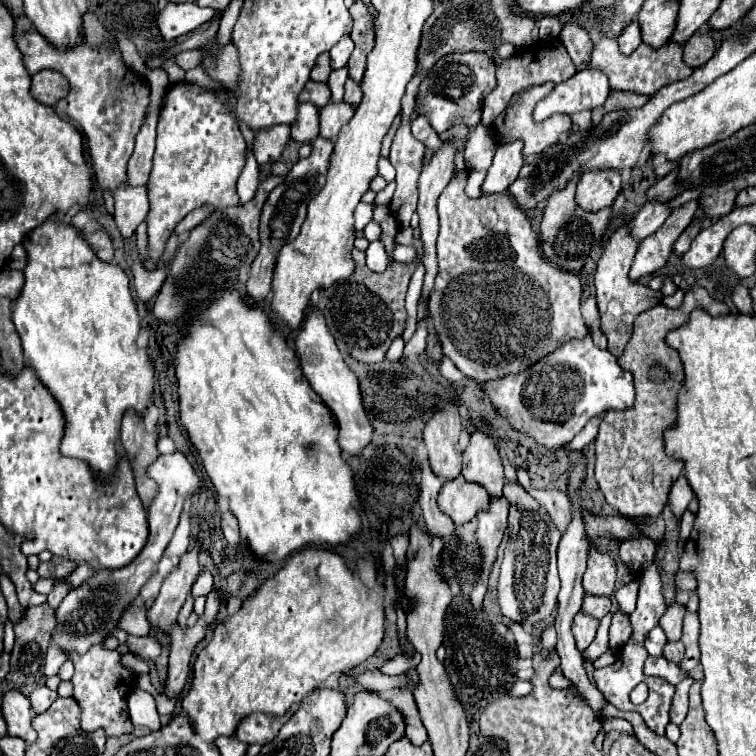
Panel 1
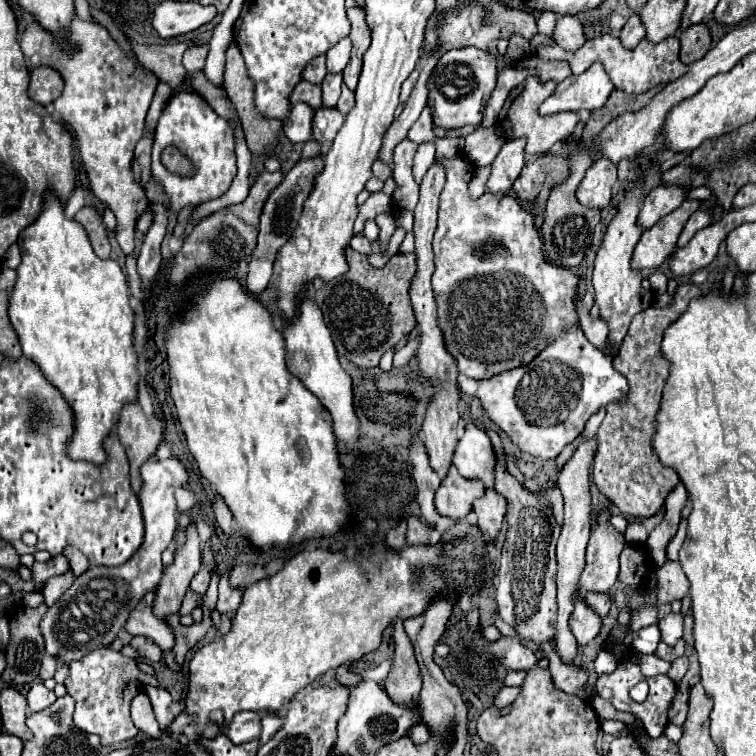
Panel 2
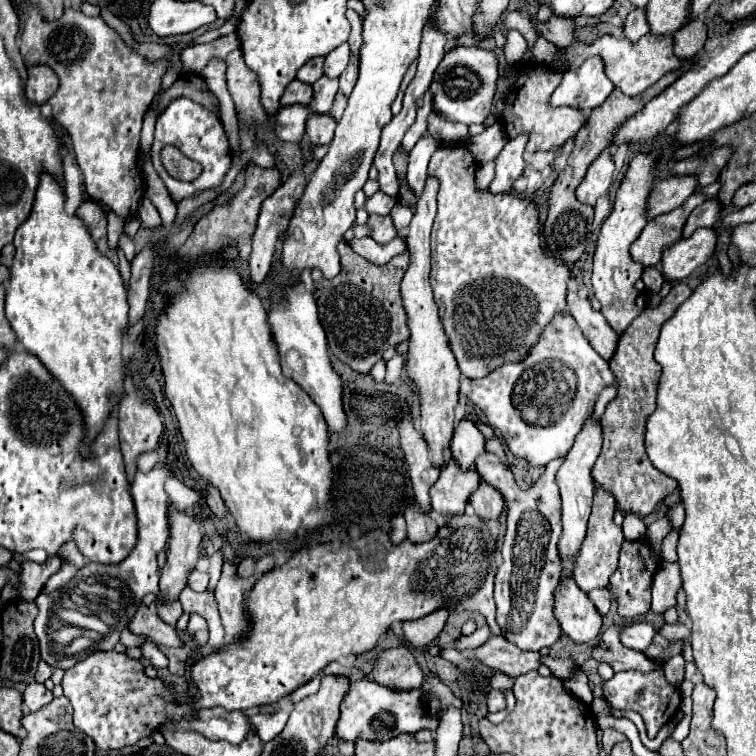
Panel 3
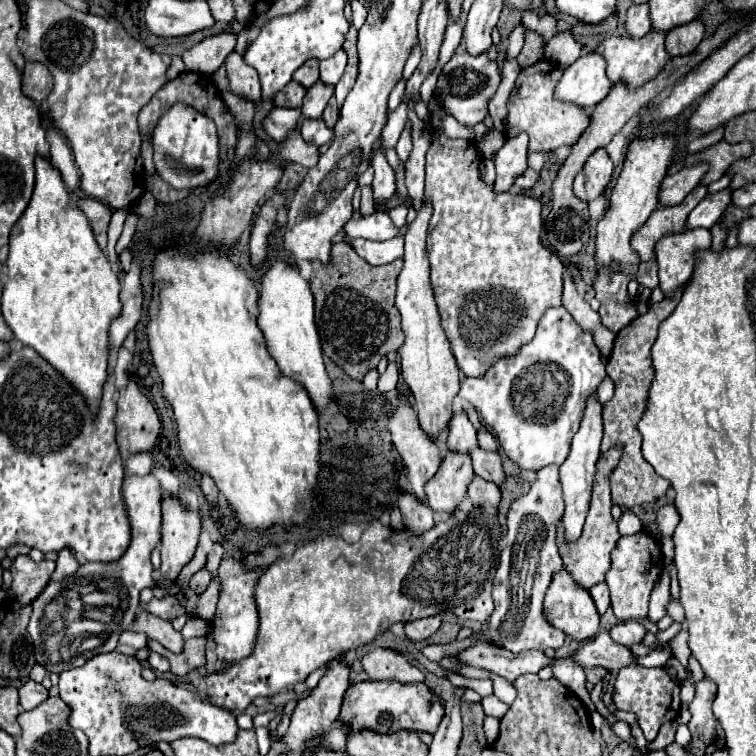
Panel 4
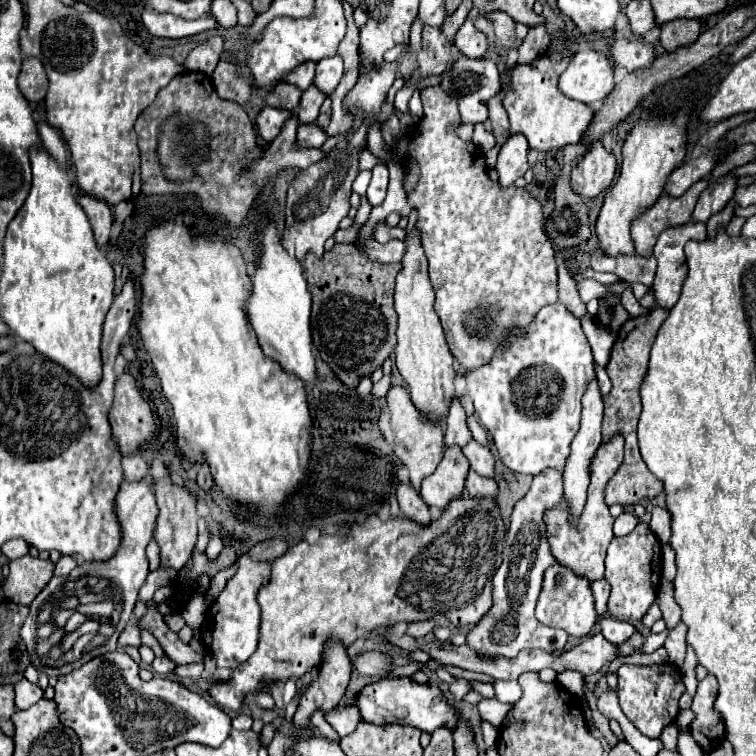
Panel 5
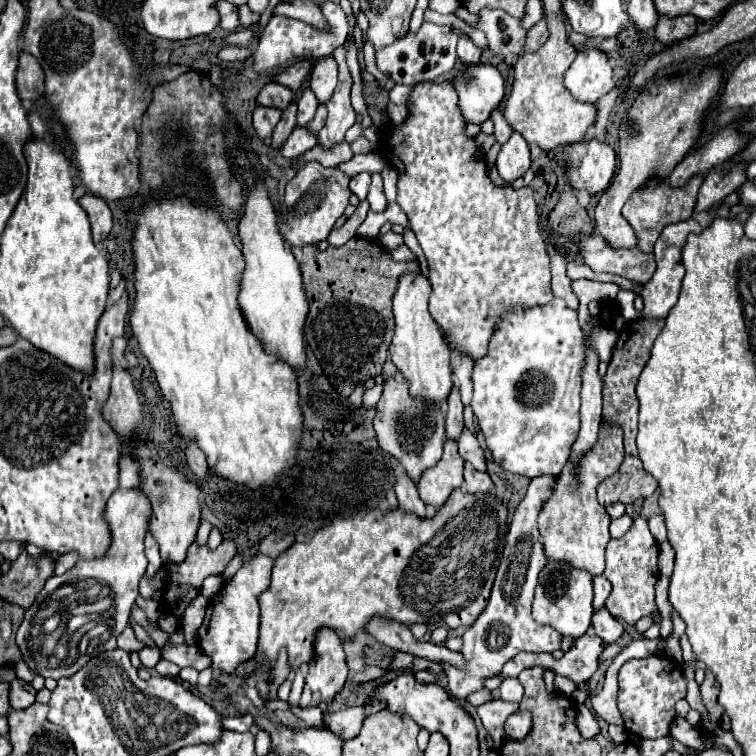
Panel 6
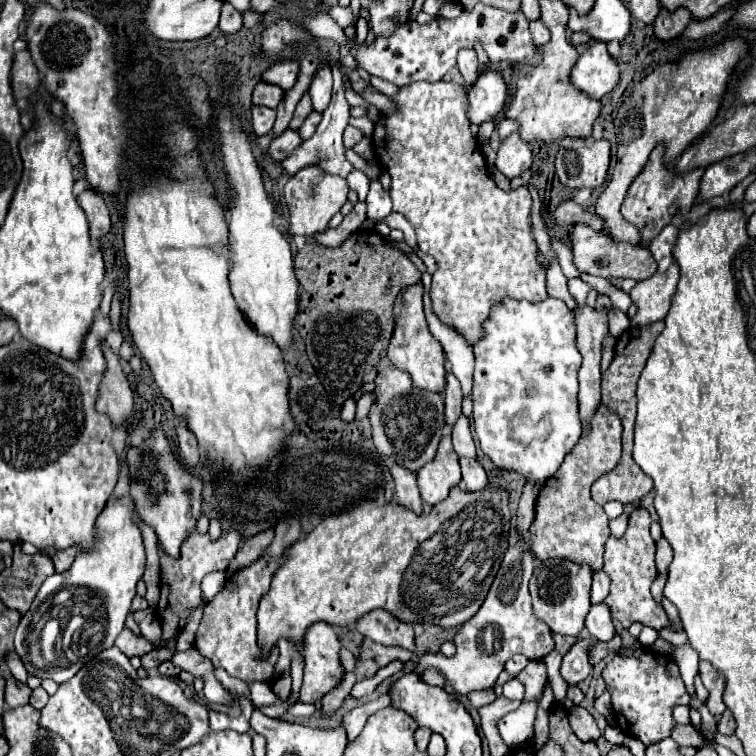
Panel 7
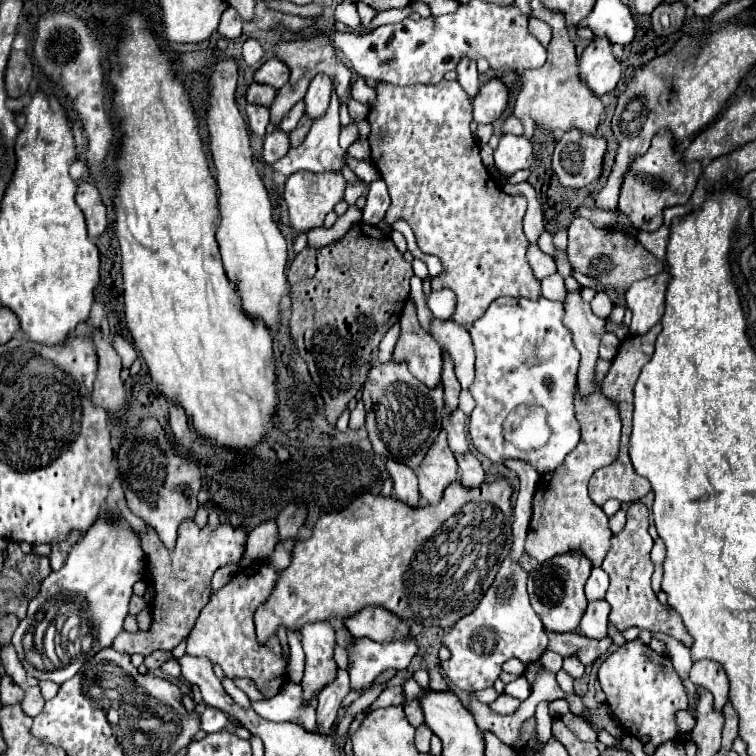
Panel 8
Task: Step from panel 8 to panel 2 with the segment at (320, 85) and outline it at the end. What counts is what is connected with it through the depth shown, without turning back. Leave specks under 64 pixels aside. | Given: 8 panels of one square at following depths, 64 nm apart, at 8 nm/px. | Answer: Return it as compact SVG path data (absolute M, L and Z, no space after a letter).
M344 38L340 40L328 54L326 54L326 70L336 74L336 72L342 72L350 60L350 50L352 50L352 42L350 38Z

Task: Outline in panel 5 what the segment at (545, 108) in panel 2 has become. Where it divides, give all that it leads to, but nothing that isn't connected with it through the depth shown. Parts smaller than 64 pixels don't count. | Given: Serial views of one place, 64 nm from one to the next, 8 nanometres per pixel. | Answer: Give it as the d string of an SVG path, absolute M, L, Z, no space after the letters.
M580 48L570 66L560 76L560 90L584 104L596 104L608 96L614 88L610 60L592 50Z

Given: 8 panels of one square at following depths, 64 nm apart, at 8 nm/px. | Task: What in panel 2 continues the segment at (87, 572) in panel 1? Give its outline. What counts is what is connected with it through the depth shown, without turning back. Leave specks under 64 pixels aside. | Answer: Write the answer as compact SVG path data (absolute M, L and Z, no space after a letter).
M74 545L66 546L63 551L63 555L68 559L70 563L70 568L74 570L74 574L76 574L76 576L88 570L88 566L90 566L90 564L88 564L88 560L84 558L84 555L76 546Z

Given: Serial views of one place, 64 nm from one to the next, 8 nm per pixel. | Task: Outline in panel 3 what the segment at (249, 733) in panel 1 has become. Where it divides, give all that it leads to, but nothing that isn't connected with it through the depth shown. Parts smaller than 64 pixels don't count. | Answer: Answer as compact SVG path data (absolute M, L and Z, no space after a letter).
M94 652L86 660L74 664L62 678L64 696L74 706L74 724L86 732L98 752L120 752L124 746L136 744L140 738L148 738L162 724L172 724L180 732L198 732L208 740L226 740L240 744L250 732L250 720L242 712L228 712L224 708L198 708L194 714L192 704L174 702L176 694L160 680L148 678L140 660L126 654Z

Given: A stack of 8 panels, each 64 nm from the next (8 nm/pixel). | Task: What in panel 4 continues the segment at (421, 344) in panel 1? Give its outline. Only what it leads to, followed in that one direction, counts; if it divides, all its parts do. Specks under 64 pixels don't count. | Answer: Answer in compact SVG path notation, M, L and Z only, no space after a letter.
M390 362L388 368L386 368L386 372L378 380L378 392L386 394L386 392L394 390L396 388L396 382L398 382L398 364L396 362Z

